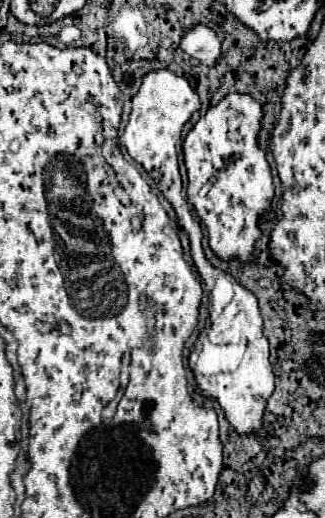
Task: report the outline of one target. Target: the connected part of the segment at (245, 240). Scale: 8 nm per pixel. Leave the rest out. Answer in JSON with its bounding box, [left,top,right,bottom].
[184,92,276,262]

